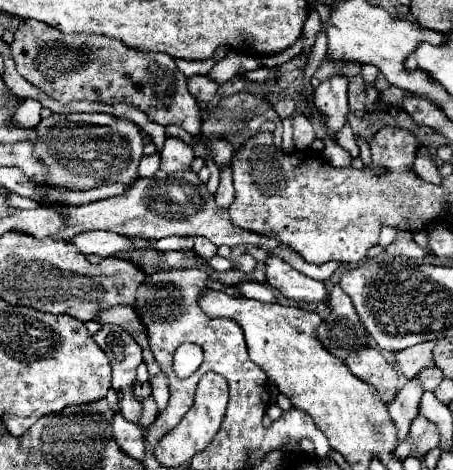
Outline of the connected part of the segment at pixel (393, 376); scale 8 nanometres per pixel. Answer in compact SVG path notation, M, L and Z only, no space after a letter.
M357 348L357 352L347 356L345 364L353 376L375 386L385 404L395 398L399 390L399 374L377 348Z

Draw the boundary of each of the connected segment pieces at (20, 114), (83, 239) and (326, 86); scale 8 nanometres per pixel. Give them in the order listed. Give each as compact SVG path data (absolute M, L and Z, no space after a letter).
M27 98L21 102L21 106L17 108L13 120L17 120L17 124L29 128L29 126L37 126L41 120L41 108L43 104L37 98Z
M85 232L71 240L83 254L99 254L101 258L115 256L123 250L135 250L131 236L121 236L115 232Z
M331 76L321 82L321 86L313 94L315 106L327 114L331 132L337 132L347 120L347 84L349 80L345 76Z

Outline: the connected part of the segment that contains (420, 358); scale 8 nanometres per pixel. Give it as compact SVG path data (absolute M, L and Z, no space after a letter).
M421 342L417 346L397 352L395 356L397 356L397 364L399 364L401 372L407 378L411 378L413 374L431 366L433 364L433 346L435 346L435 342Z

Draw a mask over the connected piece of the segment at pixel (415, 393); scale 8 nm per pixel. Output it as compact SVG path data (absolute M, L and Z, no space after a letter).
M415 376L415 378L411 378L401 388L401 392L397 394L397 398L387 404L387 412L389 412L393 424L399 430L399 436L397 436L399 442L405 440L405 436L409 432L409 426L411 426L413 418L419 412L419 400L421 400L421 396L423 396L423 384Z

